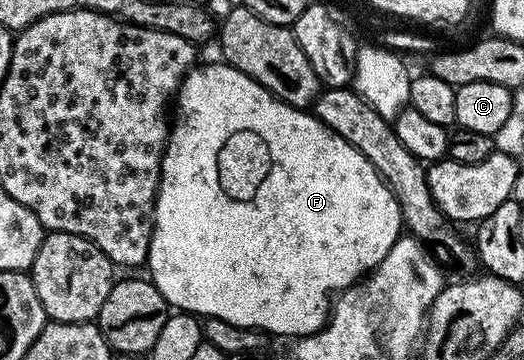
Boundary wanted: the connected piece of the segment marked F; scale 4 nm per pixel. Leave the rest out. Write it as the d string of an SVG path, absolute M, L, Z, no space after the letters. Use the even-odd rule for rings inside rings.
M227 63L219 64L197 64L184 76L184 81L180 84L180 92L174 98L174 120L168 130L168 142L164 144L164 154L160 160L160 186L156 192L156 210L152 212L152 238L148 248L146 269L152 272L149 273L150 280L158 287L162 296L168 300L168 304L173 310L195 313L204 319L217 317L220 320L225 320L228 324L234 324L240 328L263 330L269 335L277 333L280 337L292 337L291 339L309 337L310 334L317 333L328 322L330 310L333 308L334 298L337 294L343 293L345 289L349 289L351 285L356 284L365 275L371 273L378 263L382 263L382 259L388 254L390 247L394 247L396 240L402 236L400 208L394 199L394 195L389 191L388 184L380 177L378 170L369 163L366 155L362 155L350 143L346 143L346 139L342 139L342 135L330 131L330 127L326 127L316 118L315 112L296 109L293 105L288 105L282 99L275 97L269 89L262 87L262 83L250 79L250 75L238 71Z

